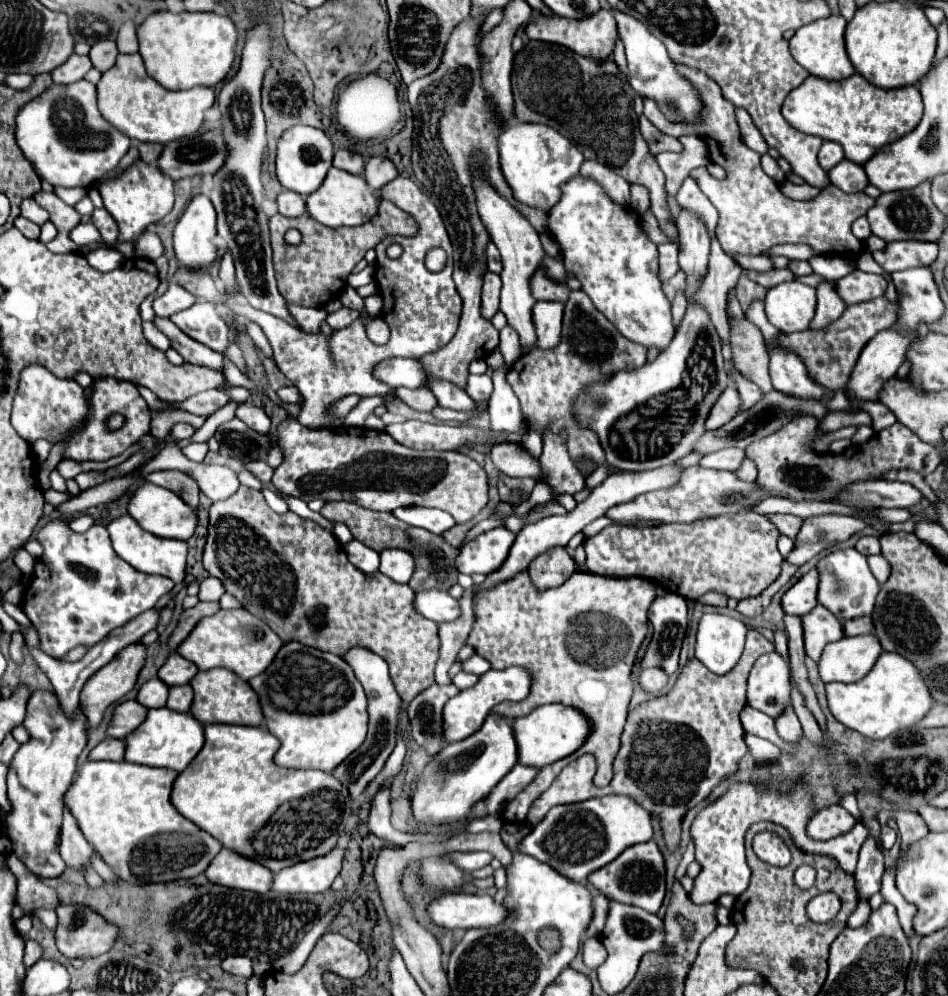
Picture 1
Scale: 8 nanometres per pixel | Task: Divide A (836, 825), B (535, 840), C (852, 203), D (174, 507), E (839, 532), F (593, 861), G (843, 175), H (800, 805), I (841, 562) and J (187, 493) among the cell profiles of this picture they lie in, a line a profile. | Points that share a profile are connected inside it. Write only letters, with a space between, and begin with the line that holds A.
A
B F
C
D
E
G
H
I
J

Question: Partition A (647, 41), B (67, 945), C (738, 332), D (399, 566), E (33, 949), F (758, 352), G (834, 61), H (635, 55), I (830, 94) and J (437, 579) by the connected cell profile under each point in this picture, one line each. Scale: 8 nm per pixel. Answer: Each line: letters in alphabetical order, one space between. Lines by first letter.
A H
B
C F
D
E
G
I
J

